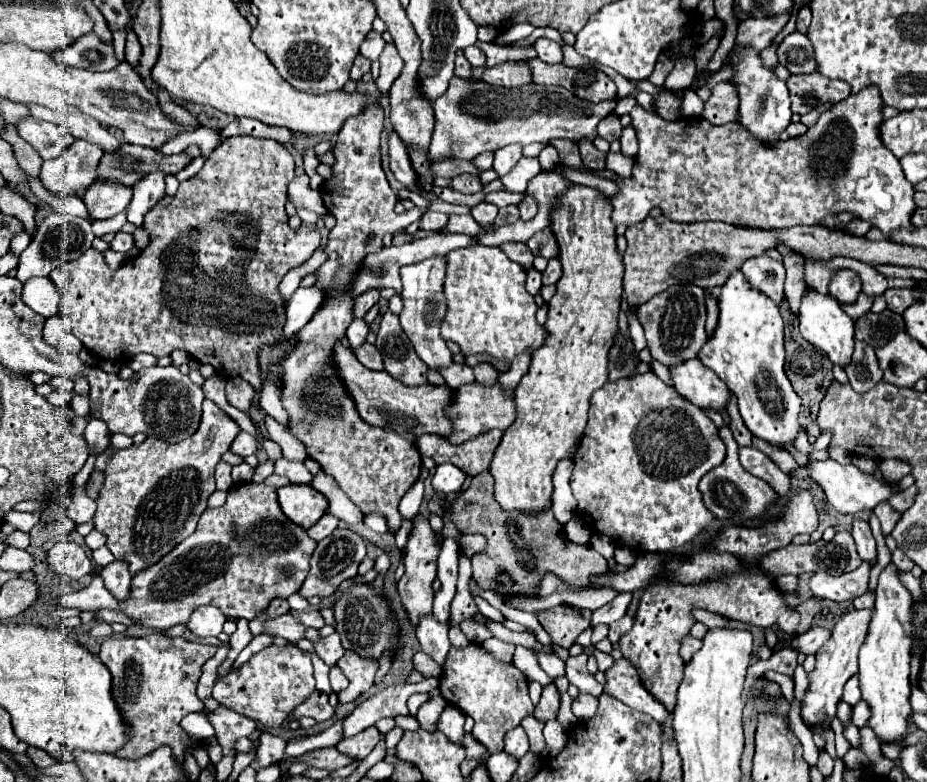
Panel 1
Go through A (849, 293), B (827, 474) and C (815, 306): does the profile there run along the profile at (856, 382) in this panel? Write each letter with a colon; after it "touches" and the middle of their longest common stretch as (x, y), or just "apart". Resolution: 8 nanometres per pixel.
A: apart
B: apart
C: touches (851, 354)

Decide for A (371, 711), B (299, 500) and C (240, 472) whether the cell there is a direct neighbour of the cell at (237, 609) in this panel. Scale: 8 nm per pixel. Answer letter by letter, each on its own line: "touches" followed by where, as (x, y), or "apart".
A: apart
B: touches (285, 514)
C: touches (242, 482)

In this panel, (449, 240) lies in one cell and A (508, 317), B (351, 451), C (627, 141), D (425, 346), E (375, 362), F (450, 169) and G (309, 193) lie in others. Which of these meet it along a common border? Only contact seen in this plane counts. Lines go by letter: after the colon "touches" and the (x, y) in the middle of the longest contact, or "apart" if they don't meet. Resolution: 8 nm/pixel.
A: touches (460, 248)
B: touches (361, 269)
C: apart
D: touches (422, 260)
E: apart
F: apart
G: apart

